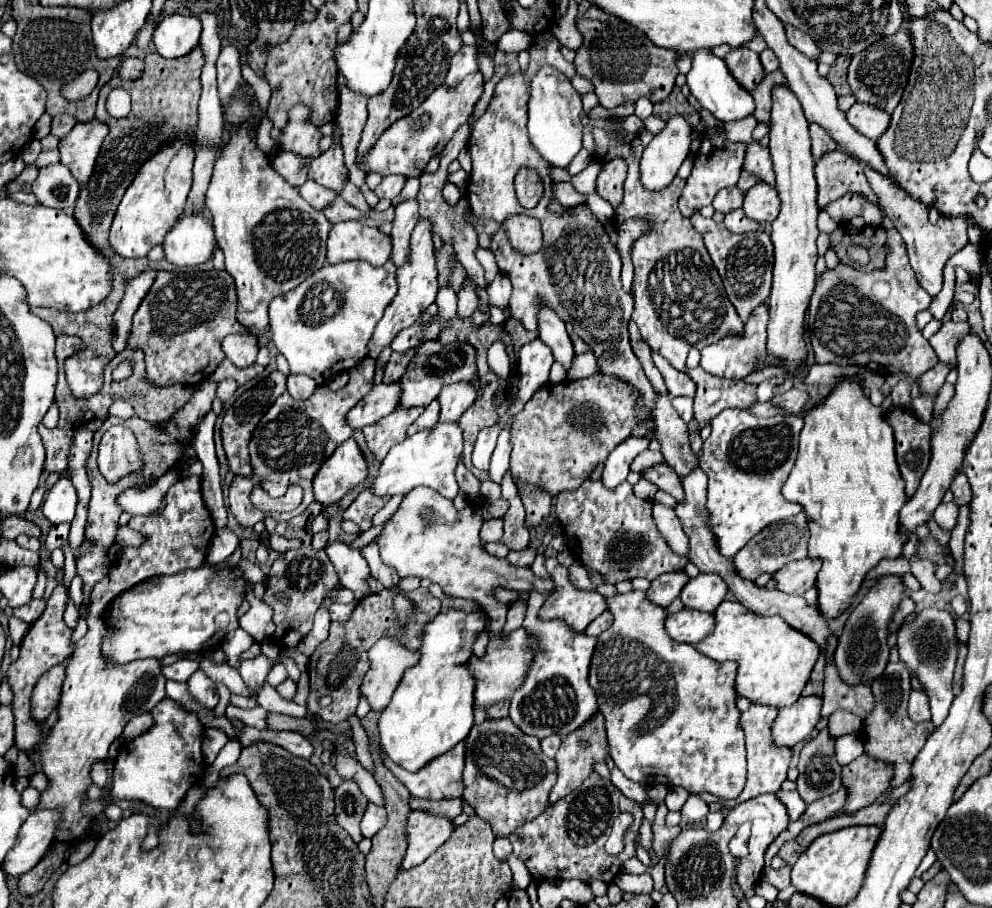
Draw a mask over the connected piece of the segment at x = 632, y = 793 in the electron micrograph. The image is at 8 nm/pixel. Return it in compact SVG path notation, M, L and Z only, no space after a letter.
M609 760L607 766L609 766L609 770L611 770L611 782L613 782L627 798L631 798L631 800L635 800L635 802L639 802L639 804L647 800L645 788L639 786L639 784L635 784L635 782L631 782L631 780L627 780L627 778L619 772L619 768L615 768L613 760Z

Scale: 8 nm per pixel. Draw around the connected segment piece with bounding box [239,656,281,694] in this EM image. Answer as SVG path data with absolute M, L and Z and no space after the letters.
M257 656L257 658L253 658L253 660L241 662L239 674L241 674L243 682L257 694L257 690L261 688L261 684L267 680L267 674L269 674L271 666L277 664L277 662L281 662L281 656L279 656L275 662L271 662L267 656Z

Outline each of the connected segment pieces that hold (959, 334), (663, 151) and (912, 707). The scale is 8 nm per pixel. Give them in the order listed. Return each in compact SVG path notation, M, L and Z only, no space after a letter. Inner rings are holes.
M943 322L941 328L931 336L931 346L937 352L939 360L951 368L955 368L955 346L969 332L969 322Z
M673 116L663 132L659 132L649 142L649 146L645 146L639 162L641 184L651 192L667 188L667 184L671 184L679 166L687 158L689 144L691 126L683 120L683 116Z
M911 690L911 696L909 696L909 704L907 704L907 714L913 722L923 722L923 720L929 720L929 704L925 700L925 694L923 692L917 692L917 690Z

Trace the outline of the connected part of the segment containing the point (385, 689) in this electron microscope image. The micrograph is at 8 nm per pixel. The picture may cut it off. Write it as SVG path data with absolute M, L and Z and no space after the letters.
M397 636L375 642L369 650L371 668L363 678L361 694L369 698L373 710L381 712L391 700L403 672L419 662L419 650L409 650Z

